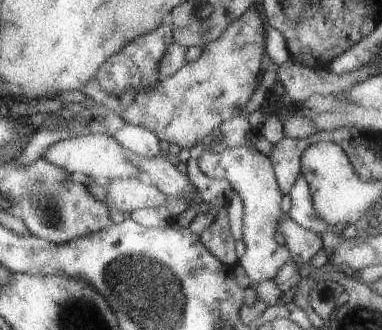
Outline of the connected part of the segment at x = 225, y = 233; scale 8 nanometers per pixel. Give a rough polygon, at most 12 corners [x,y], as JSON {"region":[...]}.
{"region":[[225,204],[199,235],[199,242],[221,264],[238,258],[229,233]]}

